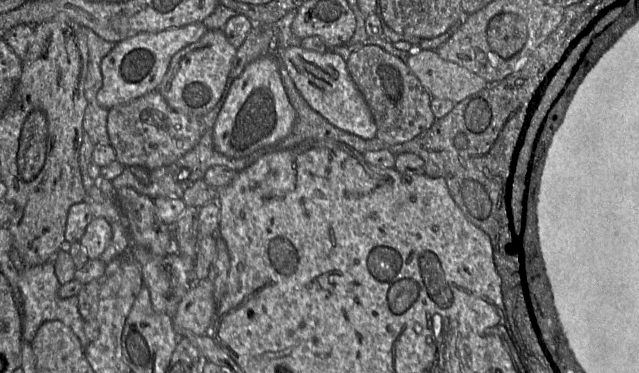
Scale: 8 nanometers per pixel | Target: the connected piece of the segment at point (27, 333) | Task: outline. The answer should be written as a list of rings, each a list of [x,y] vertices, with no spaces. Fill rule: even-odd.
[[[48,261],[41,265],[26,267],[19,274],[18,286],[23,299],[22,310],[22,338],[26,342],[31,343],[40,325],[46,321],[59,320],[69,327],[79,338],[83,350],[91,341],[84,333],[84,319],[78,310],[77,296],[61,298],[58,291],[61,287],[56,272],[55,265],[52,261]]]

